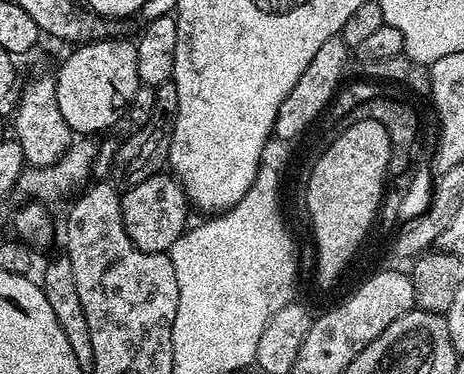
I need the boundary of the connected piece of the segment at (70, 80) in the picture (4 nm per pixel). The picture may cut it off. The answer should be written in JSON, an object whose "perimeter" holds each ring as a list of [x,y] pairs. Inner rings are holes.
{"perimeter":[[[109,39],[106,41],[92,41],[88,45],[78,45],[71,50],[72,55],[60,65],[60,70],[55,70],[56,78],[56,94],[58,95],[58,108],[62,110],[62,119],[66,119],[66,123],[76,135],[92,135],[88,133],[100,133],[103,129],[108,129],[111,125],[116,125],[125,116],[128,104],[134,99],[134,95],[141,85],[138,79],[138,63],[136,62],[136,47],[131,40],[128,39]]]}

